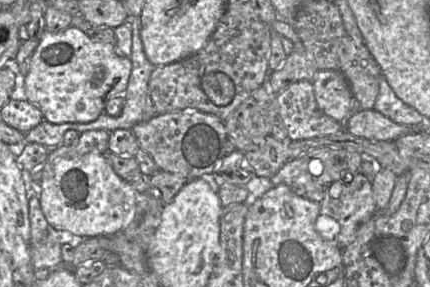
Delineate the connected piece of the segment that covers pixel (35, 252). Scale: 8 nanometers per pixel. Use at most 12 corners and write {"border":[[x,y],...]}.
{"border":[[36,198],[29,199],[31,262],[53,269],[63,262],[61,236],[48,223]]}

